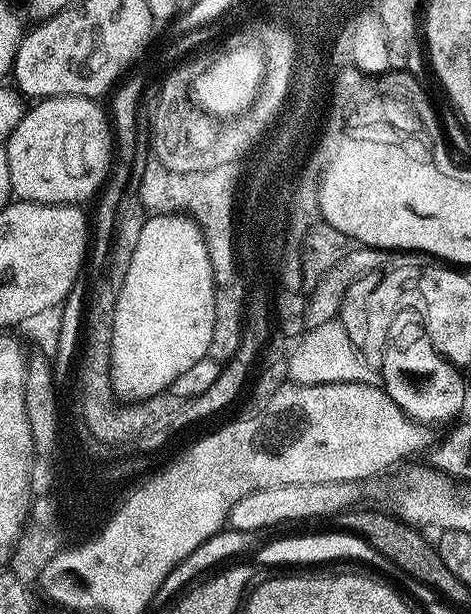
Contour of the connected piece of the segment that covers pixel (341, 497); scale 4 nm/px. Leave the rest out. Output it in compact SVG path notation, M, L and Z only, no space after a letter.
M310 483L261 489L234 503L228 524L232 530L254 533L265 527L275 527L278 523L291 523L294 519L315 519L318 515L335 517L355 503L355 490L354 483Z

